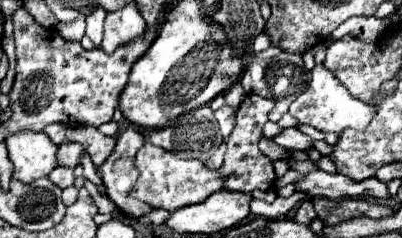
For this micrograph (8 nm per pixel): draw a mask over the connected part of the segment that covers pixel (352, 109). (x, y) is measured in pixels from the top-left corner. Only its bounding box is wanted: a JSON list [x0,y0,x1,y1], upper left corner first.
[289,64,377,136]

